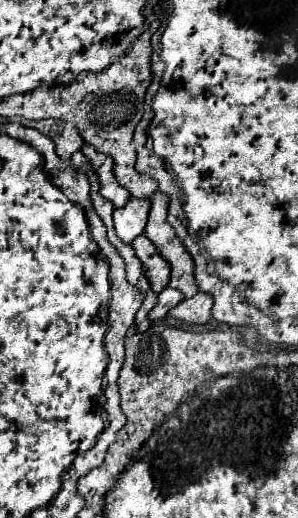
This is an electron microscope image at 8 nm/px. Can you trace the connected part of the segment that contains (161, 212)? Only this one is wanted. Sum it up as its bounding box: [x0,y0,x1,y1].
[145,190,199,298]

